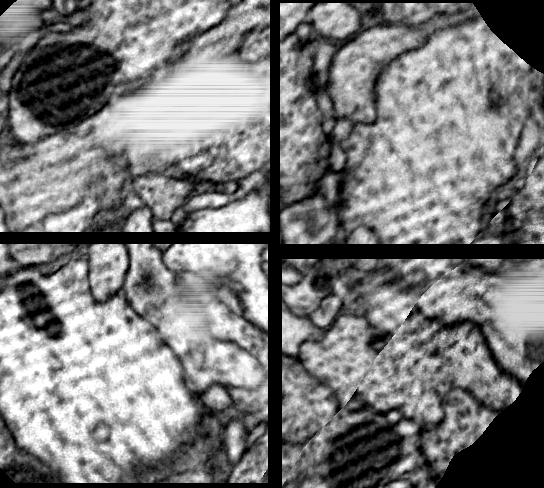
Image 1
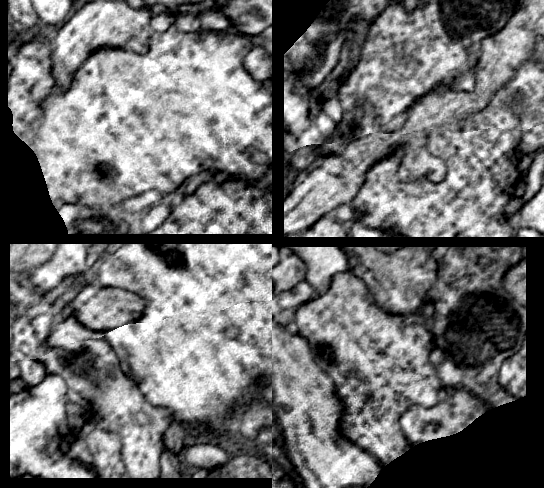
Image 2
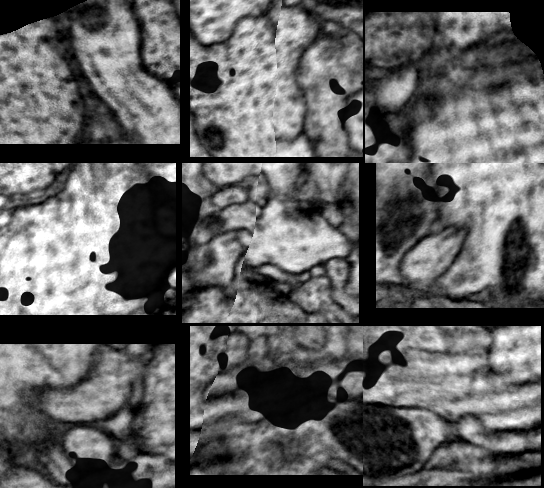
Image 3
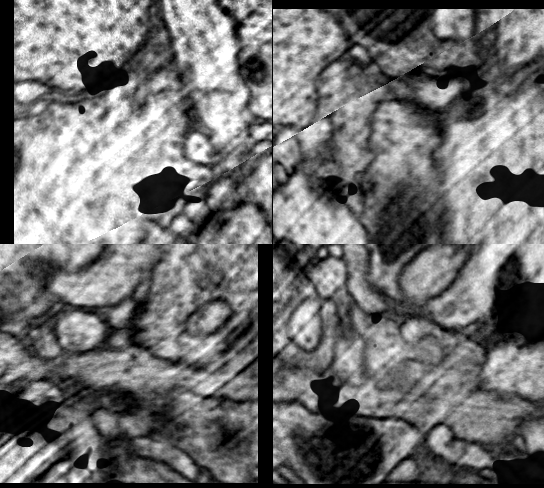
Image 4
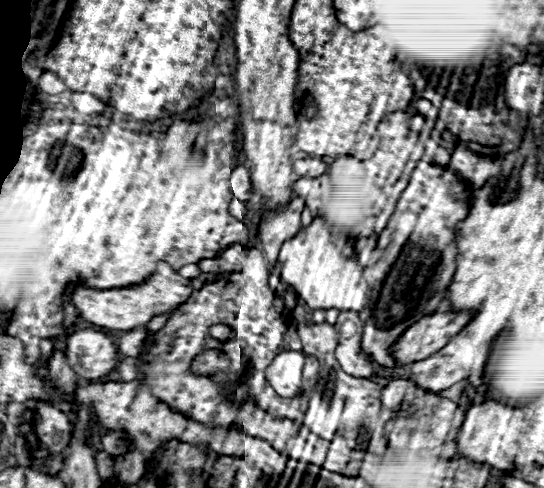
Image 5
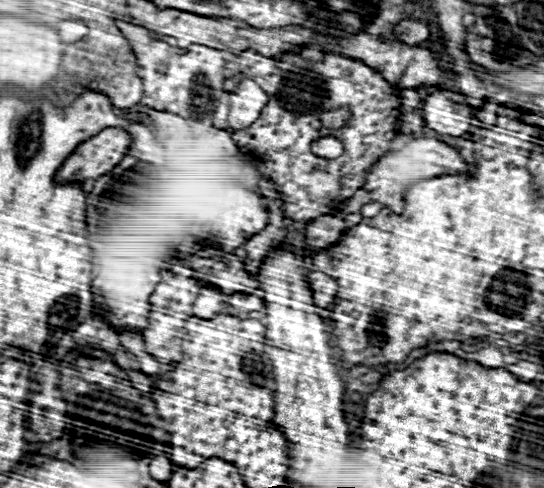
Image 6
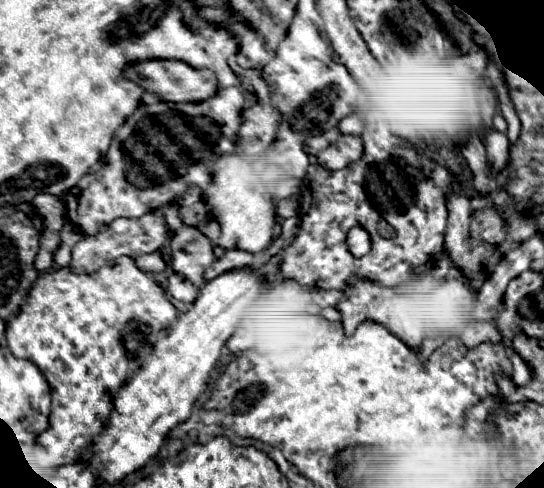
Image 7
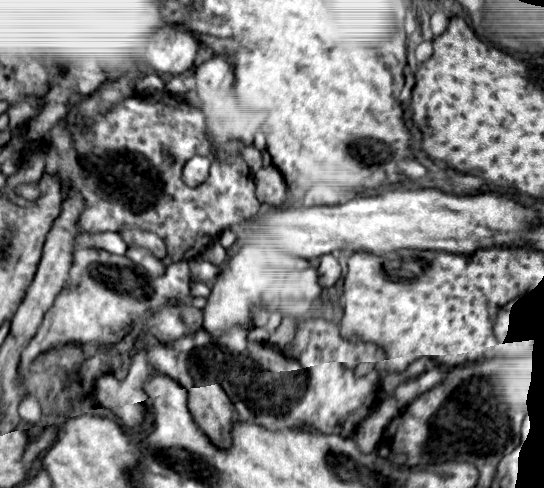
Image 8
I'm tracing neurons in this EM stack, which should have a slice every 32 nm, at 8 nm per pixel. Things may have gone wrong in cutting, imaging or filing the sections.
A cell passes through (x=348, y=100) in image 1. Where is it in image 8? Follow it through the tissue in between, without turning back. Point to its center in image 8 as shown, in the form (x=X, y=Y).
(x=234, y=130)

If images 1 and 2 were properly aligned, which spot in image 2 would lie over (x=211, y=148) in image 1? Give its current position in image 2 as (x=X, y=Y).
(x=485, y=161)

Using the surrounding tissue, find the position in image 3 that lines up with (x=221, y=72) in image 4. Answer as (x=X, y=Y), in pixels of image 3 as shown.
(x=170, y=132)

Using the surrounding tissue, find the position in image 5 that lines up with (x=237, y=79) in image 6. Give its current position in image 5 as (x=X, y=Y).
(x=291, y=398)

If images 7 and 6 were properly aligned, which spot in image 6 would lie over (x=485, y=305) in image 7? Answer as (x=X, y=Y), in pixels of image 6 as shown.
(x=470, y=84)

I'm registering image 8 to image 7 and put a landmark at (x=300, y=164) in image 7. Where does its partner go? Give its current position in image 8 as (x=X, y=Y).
(x=177, y=270)

